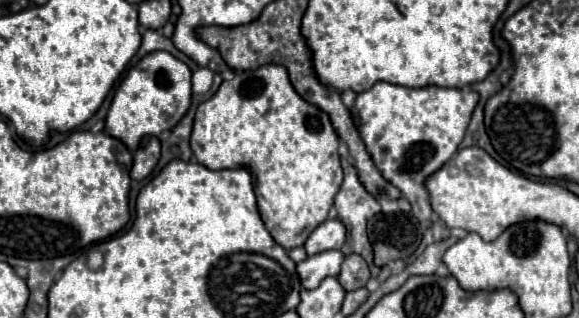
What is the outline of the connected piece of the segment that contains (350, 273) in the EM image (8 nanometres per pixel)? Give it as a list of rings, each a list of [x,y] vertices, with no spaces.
[[[351,253],[351,255],[347,255],[347,259],[341,267],[341,275],[337,279],[339,279],[339,283],[343,285],[345,291],[353,291],[353,289],[365,287],[369,277],[371,277],[371,273],[369,273],[365,259],[361,255]]]

